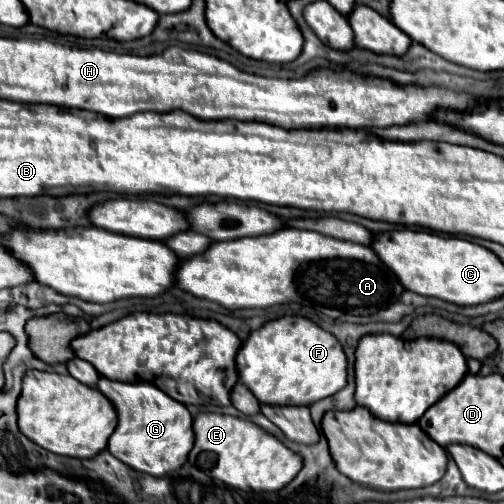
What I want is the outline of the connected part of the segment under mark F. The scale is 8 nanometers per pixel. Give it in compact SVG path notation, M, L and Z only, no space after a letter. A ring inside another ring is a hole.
M282 316L248 336L236 356L236 368L240 380L262 404L310 406L344 388L348 358L342 344L310 318Z

